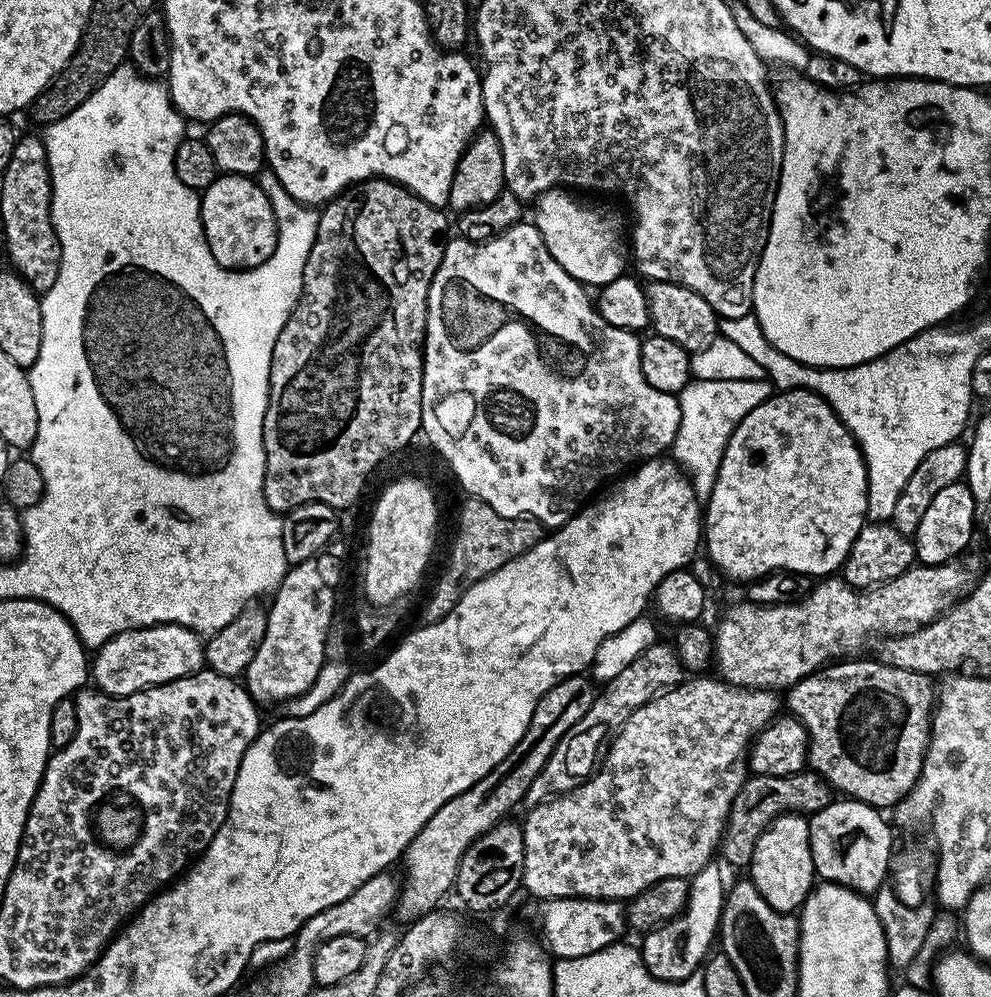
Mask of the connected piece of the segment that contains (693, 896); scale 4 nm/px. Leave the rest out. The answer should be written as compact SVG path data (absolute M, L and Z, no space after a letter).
M719 863L707 864L698 874L691 877L688 886L688 903L683 912L666 924L652 929L643 937L642 955L646 970L661 980L685 980L703 965L709 955L708 947L714 944L720 927L720 915L724 909L726 883L720 877Z

